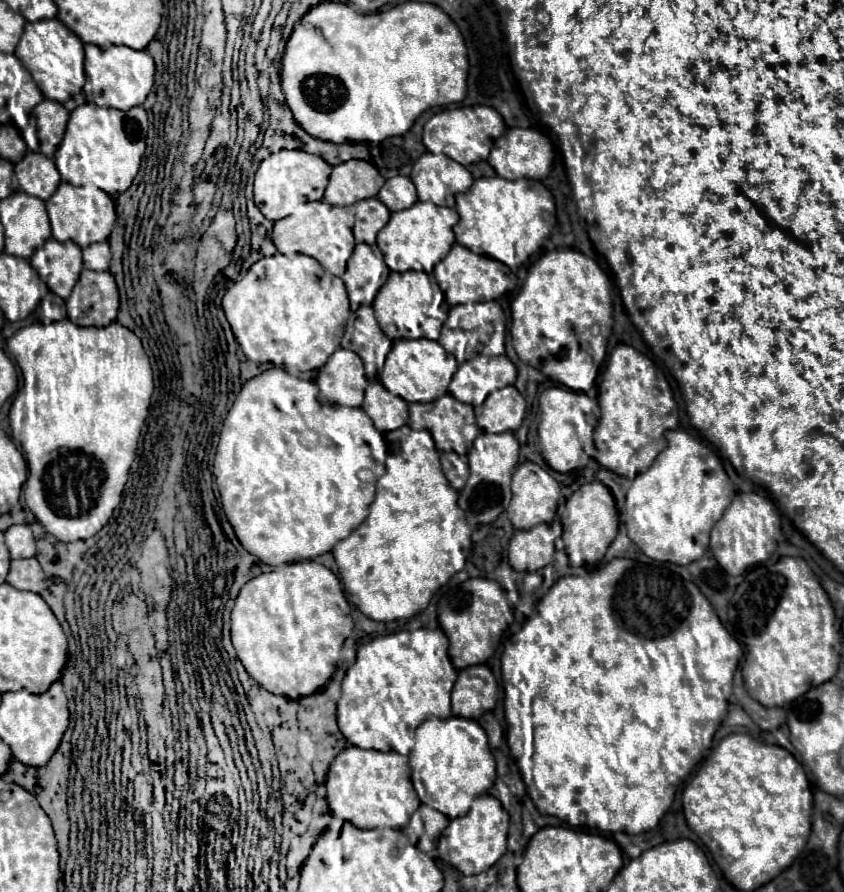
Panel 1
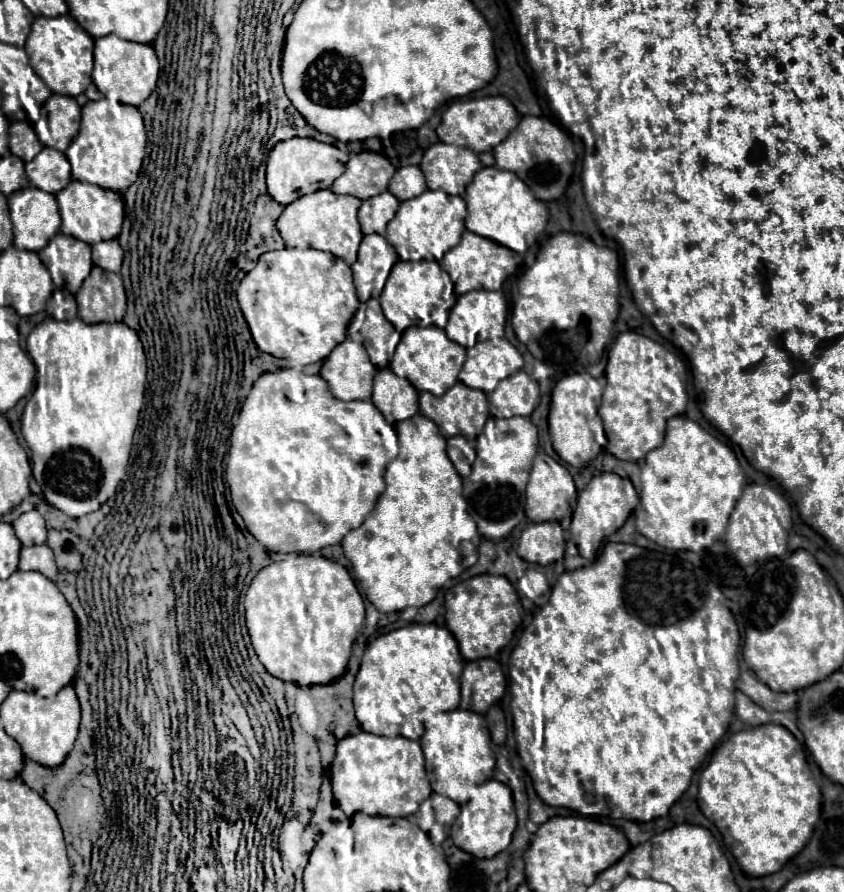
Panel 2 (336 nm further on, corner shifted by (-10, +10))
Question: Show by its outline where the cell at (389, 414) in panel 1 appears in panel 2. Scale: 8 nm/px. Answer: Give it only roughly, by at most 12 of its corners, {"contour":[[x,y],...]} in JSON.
{"contour":[[388,367],[372,401],[390,425],[419,412],[418,391]]}

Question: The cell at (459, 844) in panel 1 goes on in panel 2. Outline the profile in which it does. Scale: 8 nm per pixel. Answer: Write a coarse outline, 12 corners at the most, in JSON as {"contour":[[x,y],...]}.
{"contour":[[466,785],[454,845],[478,859],[502,853],[517,827],[510,787]]}

